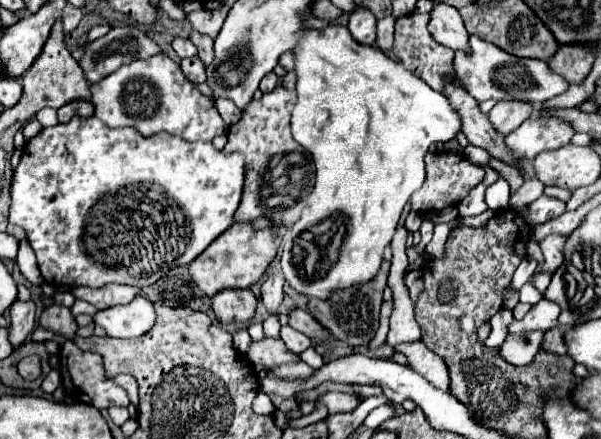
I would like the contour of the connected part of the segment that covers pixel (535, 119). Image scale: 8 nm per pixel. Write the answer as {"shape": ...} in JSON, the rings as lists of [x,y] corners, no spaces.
{"shape":[[[532,114],[512,134],[506,136],[506,144],[514,154],[534,160],[544,150],[556,150],[570,144],[572,134],[574,128],[570,122],[556,116]]]}

